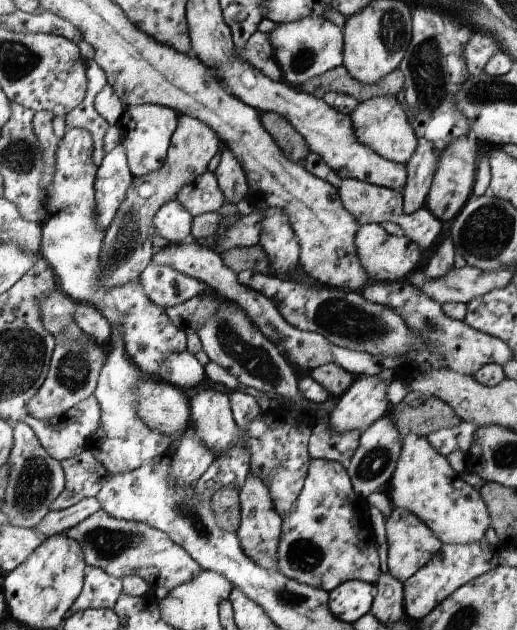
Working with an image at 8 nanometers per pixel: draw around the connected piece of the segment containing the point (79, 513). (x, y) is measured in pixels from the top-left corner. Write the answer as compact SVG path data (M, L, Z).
M86 498L62 511L49 511L36 524L36 530L42 532L45 538L56 536L56 534L62 534L76 526L76 524L83 522L99 509L102 509L102 506L100 506L98 498Z

